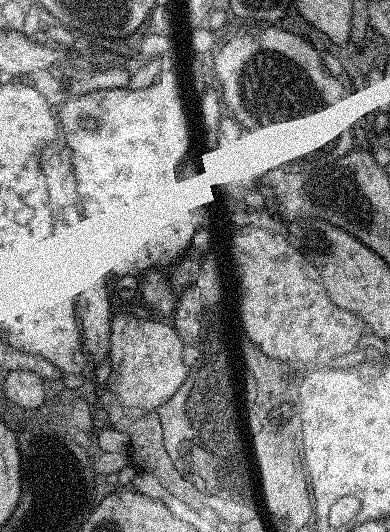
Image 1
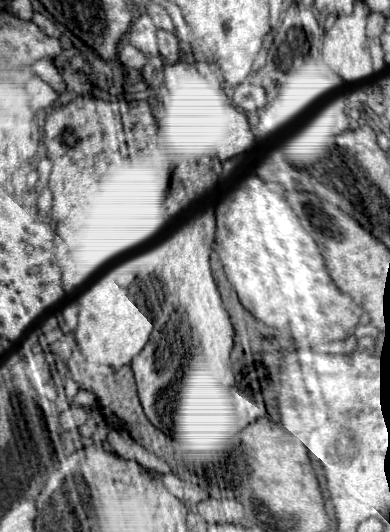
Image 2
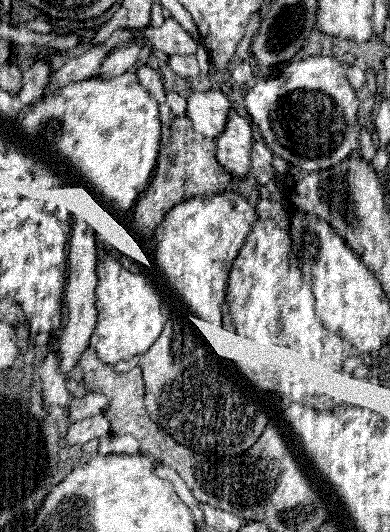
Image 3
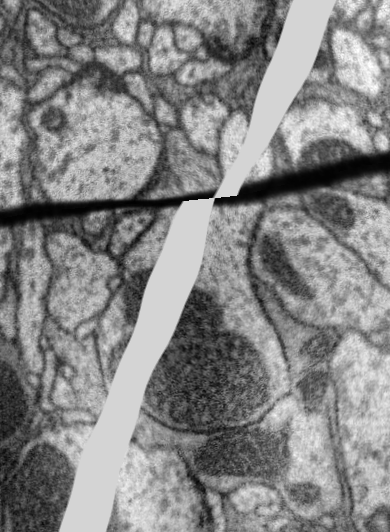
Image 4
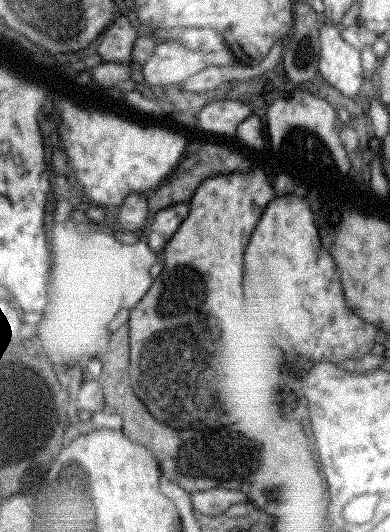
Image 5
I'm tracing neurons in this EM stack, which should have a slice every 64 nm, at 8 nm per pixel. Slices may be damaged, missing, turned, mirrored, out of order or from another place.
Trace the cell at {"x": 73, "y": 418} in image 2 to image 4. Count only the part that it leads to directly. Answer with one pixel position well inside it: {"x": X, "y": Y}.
{"x": 63, "y": 397}

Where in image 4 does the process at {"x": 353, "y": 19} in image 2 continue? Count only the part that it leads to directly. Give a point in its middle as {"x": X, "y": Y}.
{"x": 355, "y": 65}

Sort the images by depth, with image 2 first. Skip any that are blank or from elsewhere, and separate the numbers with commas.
2, 1, 3, 5, 4

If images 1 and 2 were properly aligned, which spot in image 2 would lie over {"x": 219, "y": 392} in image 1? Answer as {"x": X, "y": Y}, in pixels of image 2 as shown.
{"x": 184, "y": 373}

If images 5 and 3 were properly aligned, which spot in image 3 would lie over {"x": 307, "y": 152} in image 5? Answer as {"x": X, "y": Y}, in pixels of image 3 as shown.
{"x": 304, "y": 111}

